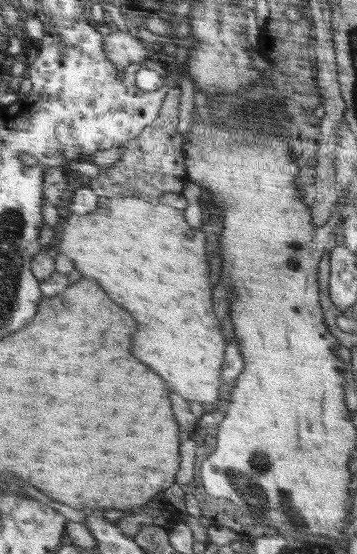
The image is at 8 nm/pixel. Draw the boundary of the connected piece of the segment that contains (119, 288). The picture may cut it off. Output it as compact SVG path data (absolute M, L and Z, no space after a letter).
M134 197L99 198L99 207L93 213L71 214L62 219L57 227L61 239L56 240L49 251L54 255L71 257L75 269L83 277L99 281L101 287L109 291L111 299L117 299L121 307L133 311L133 319L137 319L139 323L139 333L133 335L133 355L137 355L141 363L149 363L149 367L153 367L153 371L157 371L157 375L161 375L169 383L185 383L181 389L185 391L187 398L200 404L216 405L223 394L221 387L224 381L220 379L220 375L223 373L227 347L223 343L221 327L213 313L209 263L205 257L205 235L199 228L193 229L192 224L189 224L185 241L185 220L183 210L169 205L151 205L149 201Z

